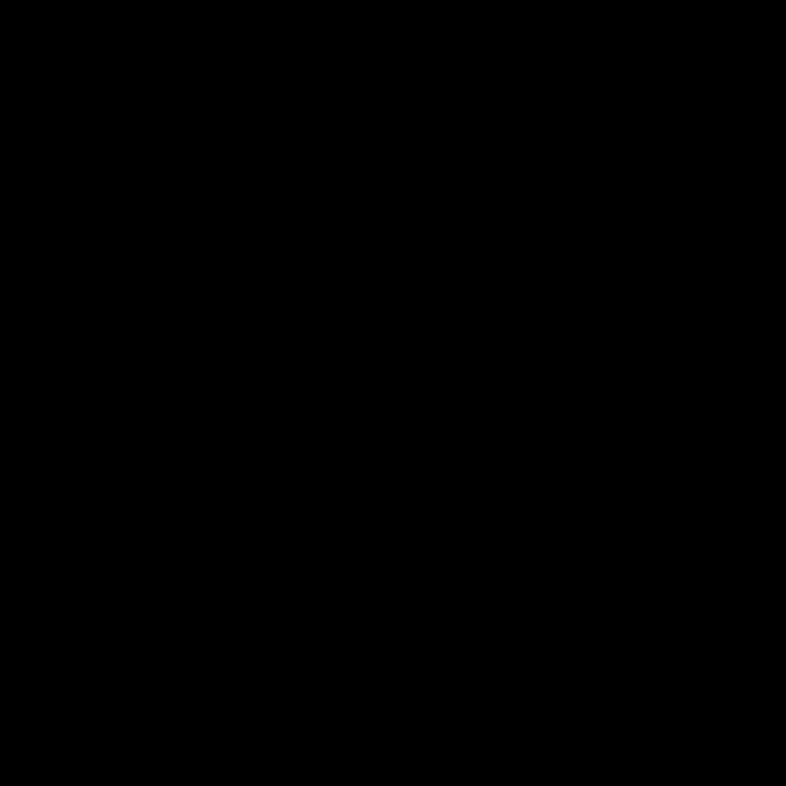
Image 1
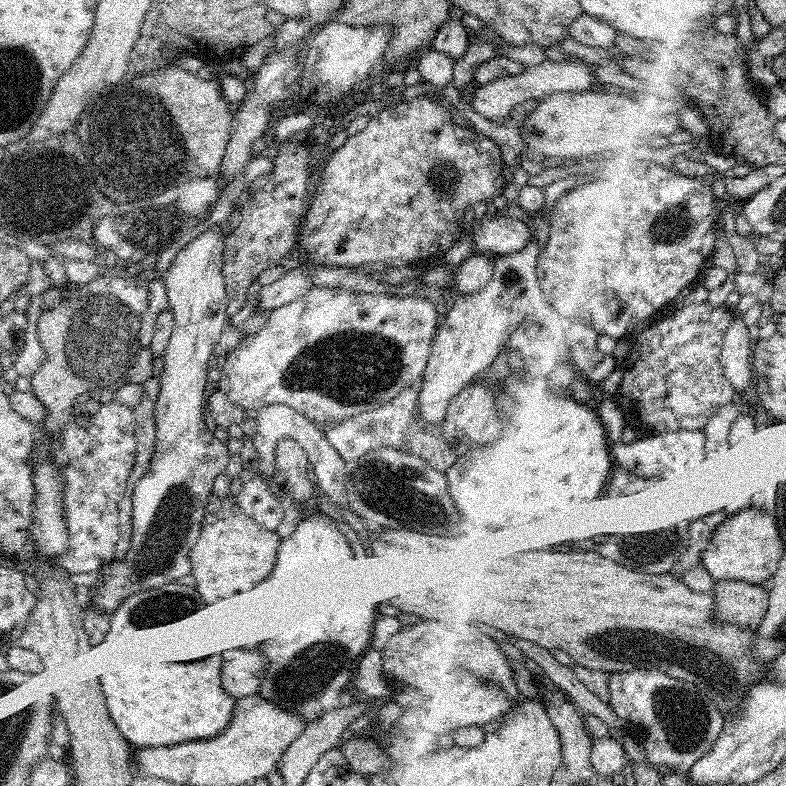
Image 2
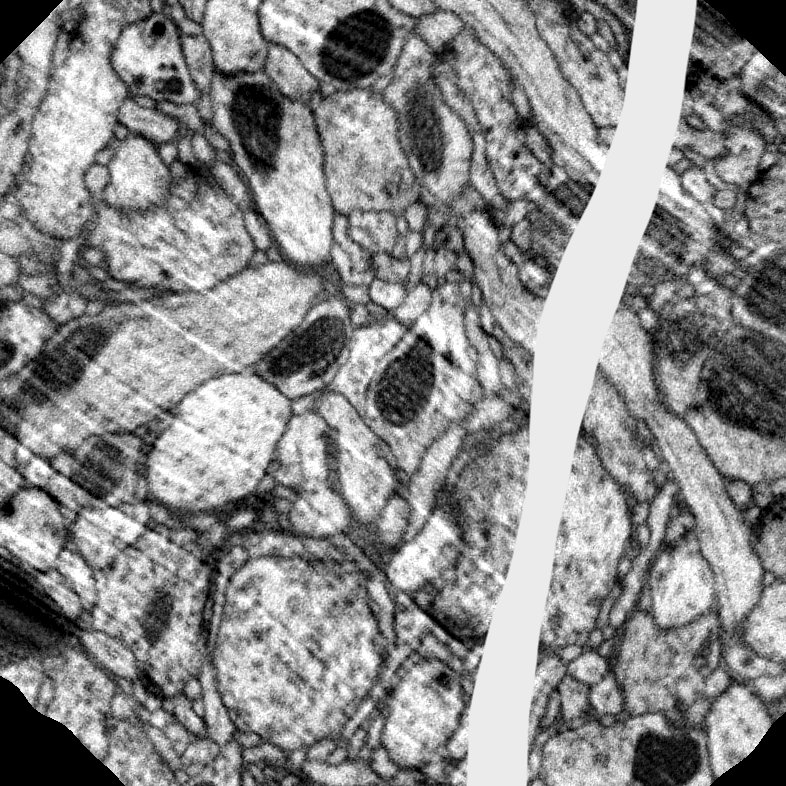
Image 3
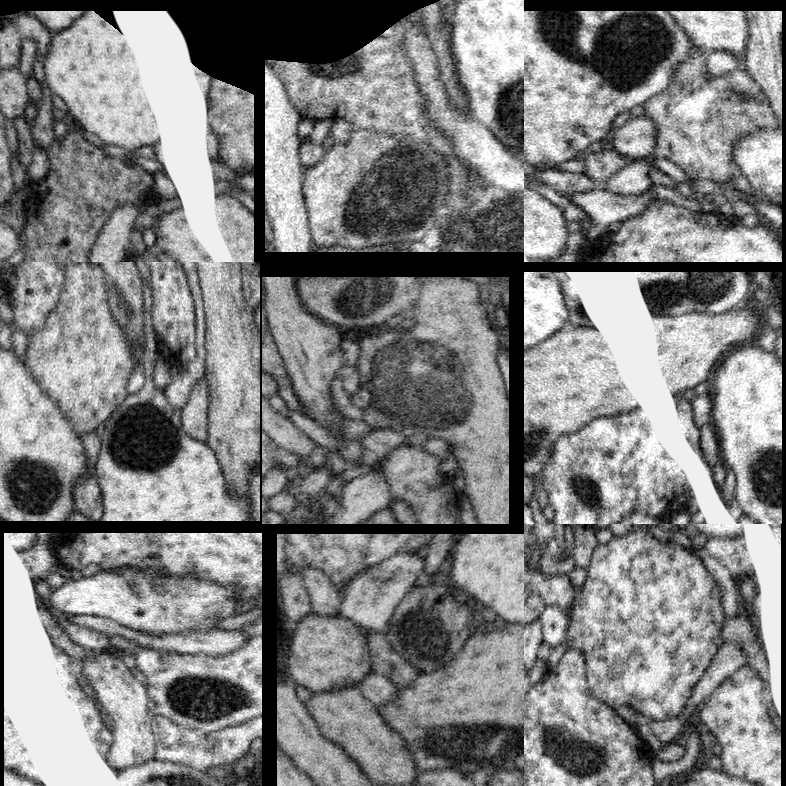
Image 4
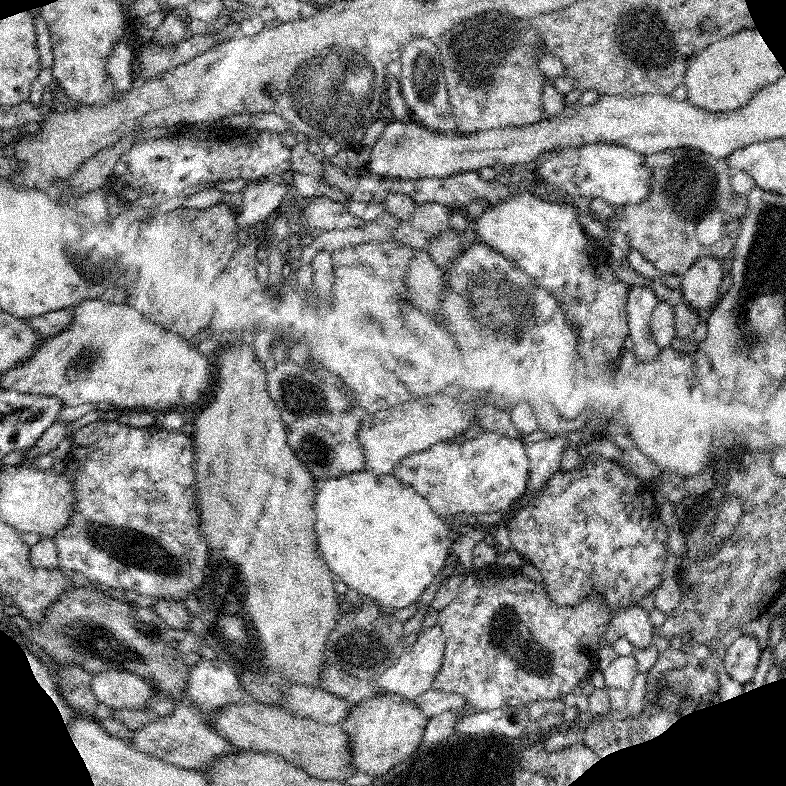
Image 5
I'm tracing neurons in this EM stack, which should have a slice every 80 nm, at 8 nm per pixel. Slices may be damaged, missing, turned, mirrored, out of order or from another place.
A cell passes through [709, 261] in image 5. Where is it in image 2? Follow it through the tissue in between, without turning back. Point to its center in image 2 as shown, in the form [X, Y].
[452, 37]

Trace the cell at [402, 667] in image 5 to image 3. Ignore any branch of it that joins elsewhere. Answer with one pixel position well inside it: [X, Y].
[99, 535]

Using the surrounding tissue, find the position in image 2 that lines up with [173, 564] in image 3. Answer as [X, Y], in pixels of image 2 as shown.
[636, 391]

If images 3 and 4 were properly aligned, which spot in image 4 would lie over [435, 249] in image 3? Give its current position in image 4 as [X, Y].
[313, 498]

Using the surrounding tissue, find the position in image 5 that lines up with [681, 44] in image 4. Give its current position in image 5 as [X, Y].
[774, 212]

